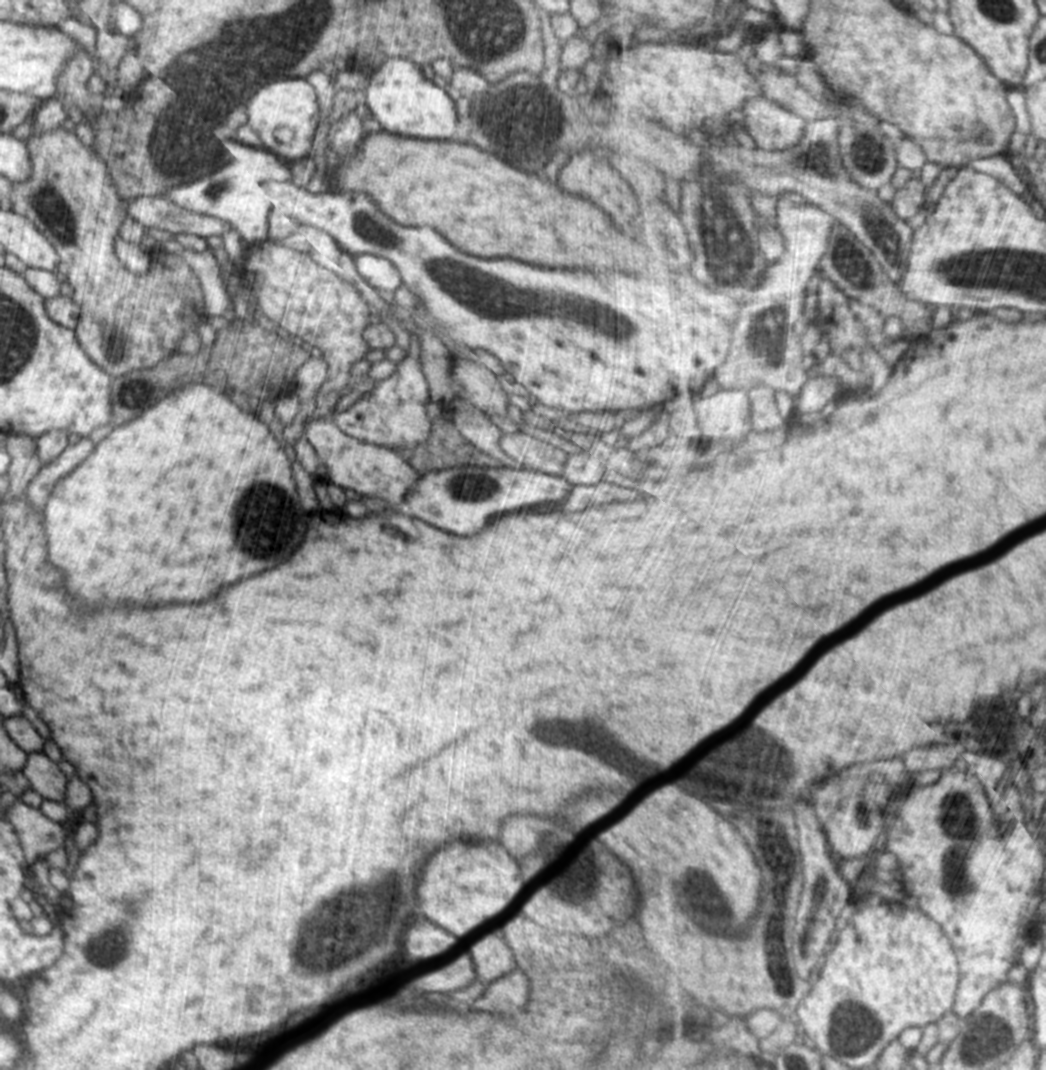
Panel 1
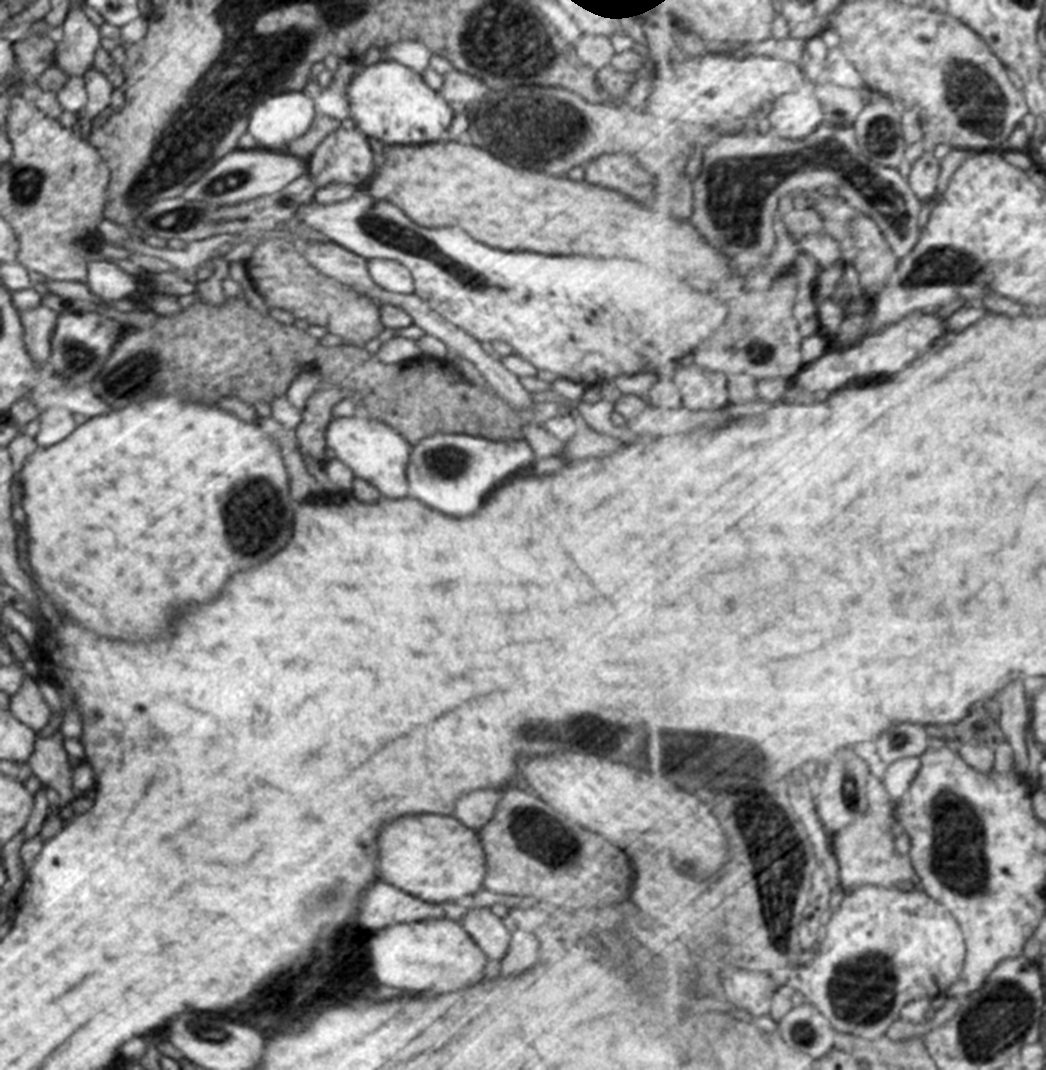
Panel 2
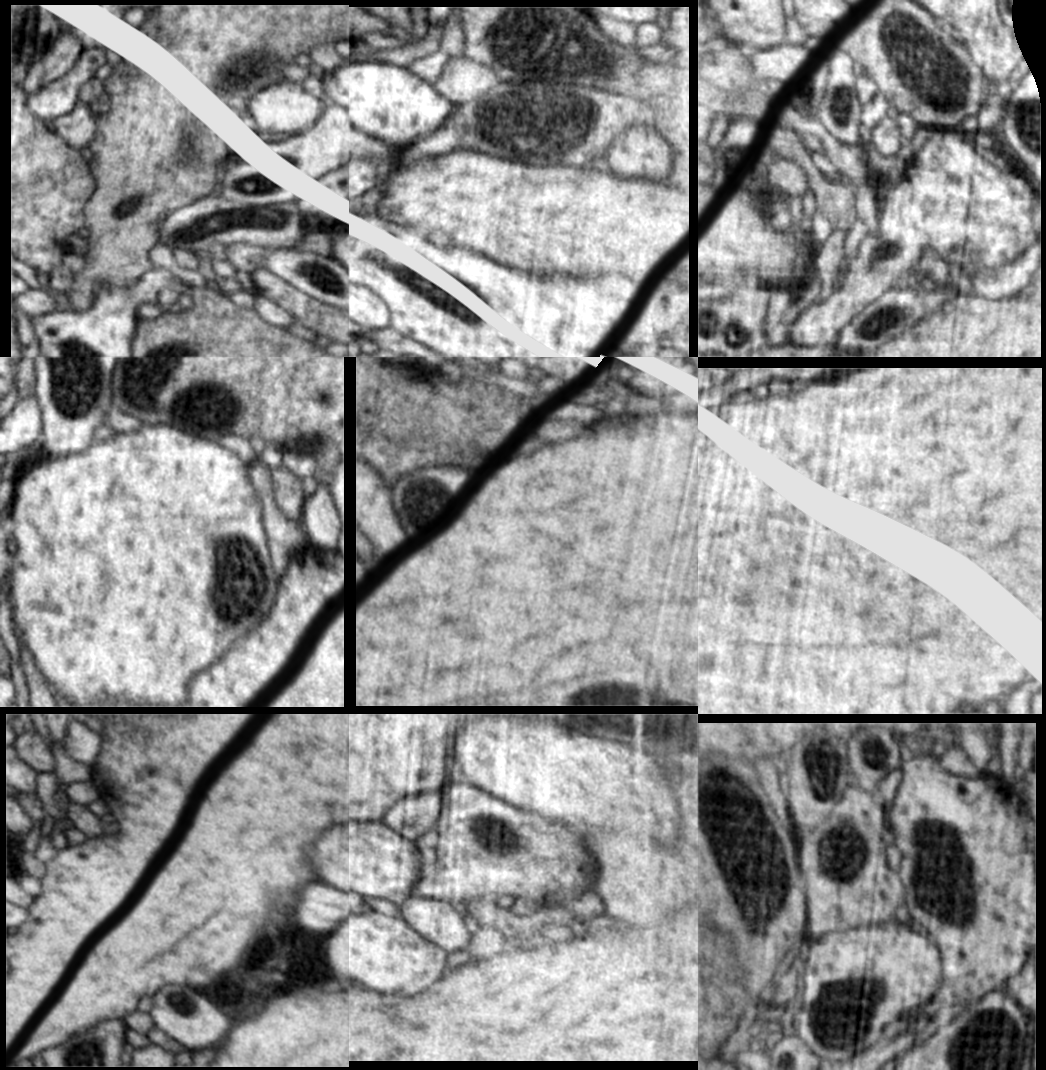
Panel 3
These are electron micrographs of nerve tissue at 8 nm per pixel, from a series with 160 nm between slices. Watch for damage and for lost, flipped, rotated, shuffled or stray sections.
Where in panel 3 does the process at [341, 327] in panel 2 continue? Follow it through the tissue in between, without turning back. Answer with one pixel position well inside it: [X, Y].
[328, 321]

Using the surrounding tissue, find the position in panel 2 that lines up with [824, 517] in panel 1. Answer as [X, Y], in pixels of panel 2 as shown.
[814, 512]

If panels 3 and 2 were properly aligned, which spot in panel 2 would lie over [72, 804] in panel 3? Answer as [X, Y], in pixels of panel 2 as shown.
[59, 775]

